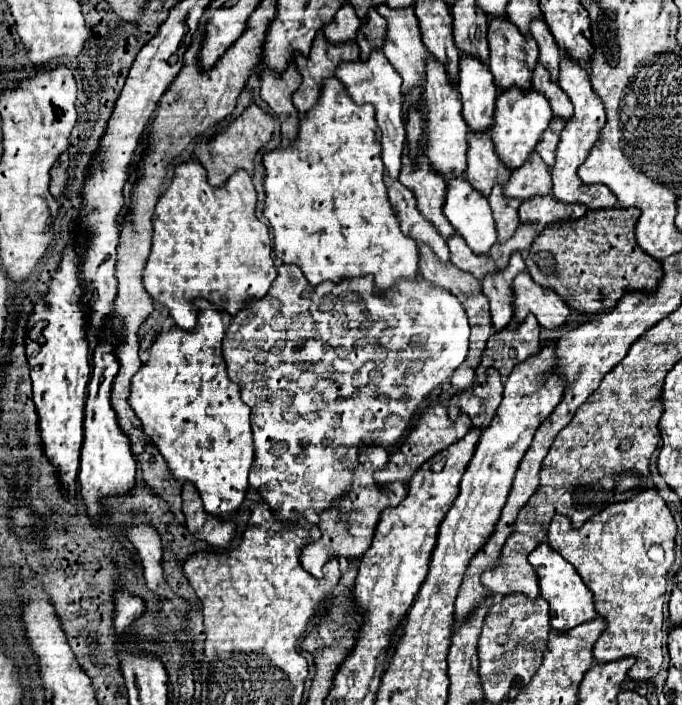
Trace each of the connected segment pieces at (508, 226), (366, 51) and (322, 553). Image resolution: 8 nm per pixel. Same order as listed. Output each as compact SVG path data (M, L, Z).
M494 186L488 202L490 202L492 214L494 214L494 222L496 222L496 230L498 230L498 240L502 240L502 242L510 240L514 236L516 228L520 226L520 220L518 220L520 200L504 198L502 188Z
M370 10L366 24L362 24L358 30L360 58L368 58L372 50L380 50L386 40L386 32L388 32L386 20L376 10Z
M372 446L370 450L362 450L362 466L358 468L358 474L354 476L354 486L350 494L346 494L340 502L334 502L326 514L320 518L320 532L322 538L308 546L308 550L302 550L300 562L304 570L308 570L314 578L322 578L322 566L330 558L348 558L348 560L358 560L364 556L364 552L370 548L380 512L388 506L397 506L398 498L394 500L394 494L402 501L406 496L404 482L396 481L390 484L380 485L374 480L374 472L386 468L388 464L388 452L380 446Z

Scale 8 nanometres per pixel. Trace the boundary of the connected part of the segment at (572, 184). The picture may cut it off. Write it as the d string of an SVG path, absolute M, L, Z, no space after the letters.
M562 58L562 66L560 66L560 80L558 86L568 94L568 98L574 104L574 116L570 118L570 122L566 122L566 128L562 132L562 140L558 144L556 150L556 164L552 168L552 196L562 202L562 204L582 204L588 210L604 210L604 208L614 208L616 206L616 198L614 194L602 186L602 184L594 184L594 186L586 186L584 182L580 182L576 170L578 166L588 158L592 146L598 142L600 132L606 124L606 112L604 106L600 102L600 98L594 94L592 86L590 86L590 78L588 78L588 70L584 66L580 66L578 62L572 62L570 58Z

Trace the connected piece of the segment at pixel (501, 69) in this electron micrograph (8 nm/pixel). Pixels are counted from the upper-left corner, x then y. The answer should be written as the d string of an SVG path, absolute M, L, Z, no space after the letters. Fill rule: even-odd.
M506 20L506 22L490 22L488 30L488 44L490 44L490 62L488 68L494 76L494 84L500 90L510 90L518 88L528 92L530 90L530 80L532 80L532 70L538 64L538 48L532 38L526 38L518 34L518 28Z

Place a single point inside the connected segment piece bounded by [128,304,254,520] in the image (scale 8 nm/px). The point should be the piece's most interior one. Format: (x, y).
(188, 407)

